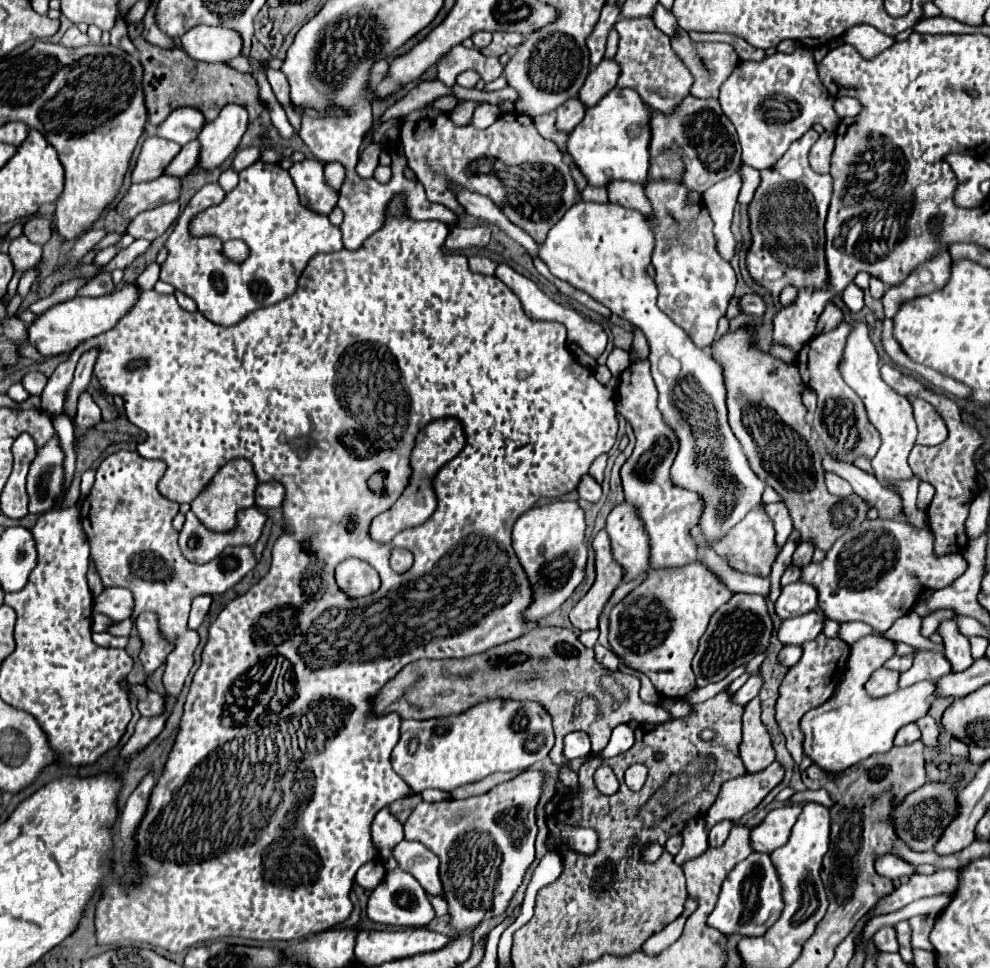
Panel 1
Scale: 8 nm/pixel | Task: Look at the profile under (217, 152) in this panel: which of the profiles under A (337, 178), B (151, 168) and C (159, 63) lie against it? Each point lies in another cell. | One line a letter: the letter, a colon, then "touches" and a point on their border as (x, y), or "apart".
A: apart
B: apart
C: touches (236, 104)

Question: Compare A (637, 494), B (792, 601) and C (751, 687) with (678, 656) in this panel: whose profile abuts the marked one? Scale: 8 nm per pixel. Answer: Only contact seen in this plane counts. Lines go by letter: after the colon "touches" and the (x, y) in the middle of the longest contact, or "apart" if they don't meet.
A: touches (674, 566)
B: apart
C: apart

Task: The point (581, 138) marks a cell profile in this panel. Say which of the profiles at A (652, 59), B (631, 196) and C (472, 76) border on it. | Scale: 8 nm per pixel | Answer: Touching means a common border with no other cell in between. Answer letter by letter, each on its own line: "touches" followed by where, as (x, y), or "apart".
A: touches (639, 95)
B: touches (624, 180)
C: apart

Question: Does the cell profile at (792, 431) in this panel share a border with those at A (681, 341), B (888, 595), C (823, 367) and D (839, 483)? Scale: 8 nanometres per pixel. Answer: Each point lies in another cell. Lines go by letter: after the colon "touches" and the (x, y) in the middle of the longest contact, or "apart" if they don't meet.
A: touches (730, 425)
B: touches (846, 532)
C: touches (816, 435)
D: touches (830, 491)

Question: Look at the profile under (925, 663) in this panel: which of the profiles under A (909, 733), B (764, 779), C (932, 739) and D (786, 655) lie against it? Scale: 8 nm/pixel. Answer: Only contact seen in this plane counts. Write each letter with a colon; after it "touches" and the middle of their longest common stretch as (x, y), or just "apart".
A: apart
B: apart
C: apart
D: apart

